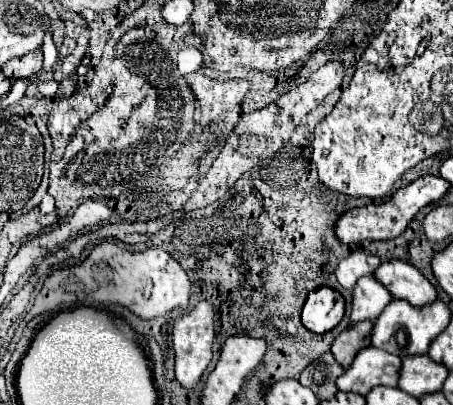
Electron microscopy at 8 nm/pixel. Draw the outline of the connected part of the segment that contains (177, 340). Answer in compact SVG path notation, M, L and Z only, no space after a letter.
M198 302L188 314L174 320L172 330L172 346L174 346L174 372L176 380L184 388L194 388L200 382L200 376L208 368L212 360L212 342L214 342L214 308L210 302Z

